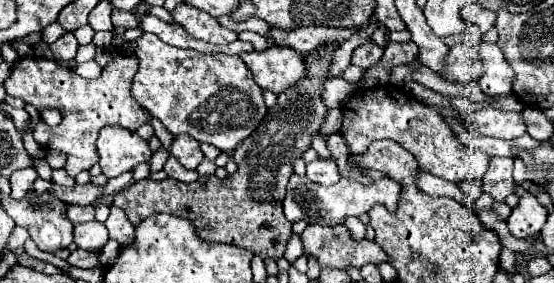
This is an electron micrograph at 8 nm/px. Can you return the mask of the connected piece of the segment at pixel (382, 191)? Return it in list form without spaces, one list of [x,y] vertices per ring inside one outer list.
[[[292,174],[288,194],[284,198],[284,216],[290,222],[306,220],[308,224],[338,226],[338,224],[342,224],[344,216],[360,216],[360,214],[368,212],[374,204],[384,204],[384,206],[388,206],[390,212],[394,212],[398,196],[400,196],[400,184],[388,176],[374,180],[372,184],[360,184],[350,178],[340,178],[340,182],[336,182],[332,186],[322,186],[316,182],[308,182],[306,176]]]

